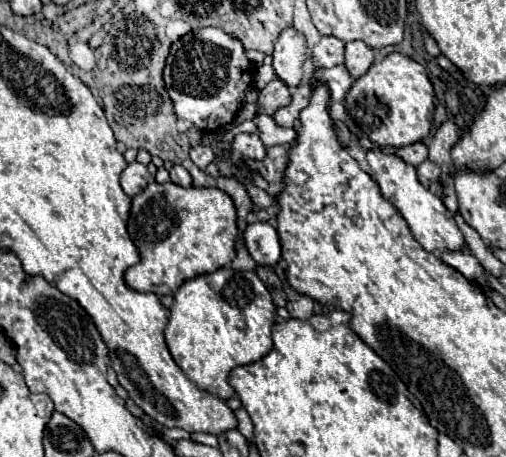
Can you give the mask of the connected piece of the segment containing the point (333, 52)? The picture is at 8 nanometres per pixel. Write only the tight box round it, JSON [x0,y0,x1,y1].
[312,37,344,67]

